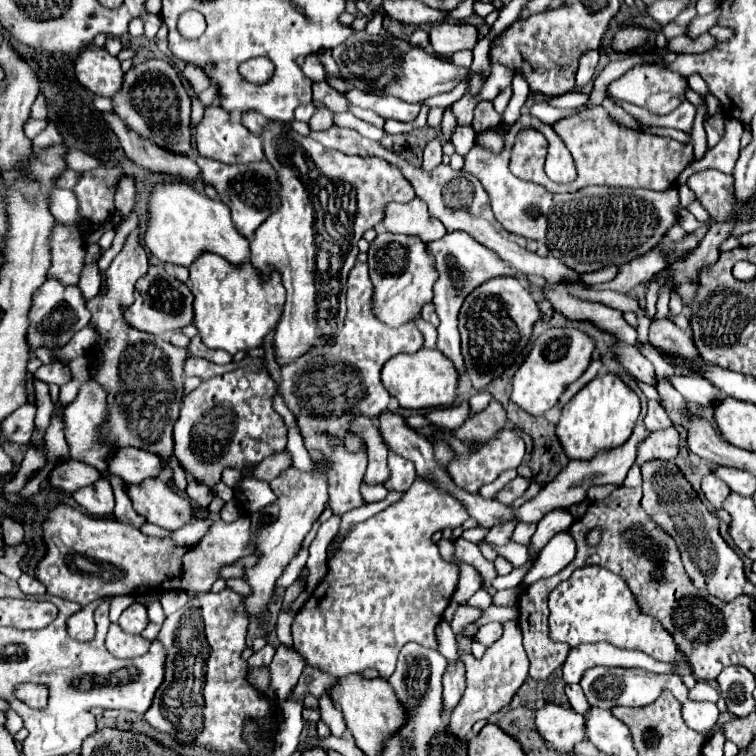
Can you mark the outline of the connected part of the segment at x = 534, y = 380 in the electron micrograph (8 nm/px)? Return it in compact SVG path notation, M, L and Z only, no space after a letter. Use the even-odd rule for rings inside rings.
M548 328L534 340L532 350L516 370L510 398L532 416L544 414L558 402L562 392L586 372L594 348L594 340L578 328Z

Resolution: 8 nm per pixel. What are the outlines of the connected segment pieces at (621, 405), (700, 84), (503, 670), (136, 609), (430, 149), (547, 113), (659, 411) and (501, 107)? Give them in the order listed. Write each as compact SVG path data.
M598 374L564 408L556 434L570 460L588 460L602 448L622 446L640 414L640 398L618 374Z
M693 74L687 78L688 85L691 89L702 96L706 96L709 93L709 89L704 80L698 75Z
M516 620L504 622L504 634L492 646L486 648L480 660L472 658L472 654L462 654L462 662L466 664L466 690L462 694L460 704L454 708L446 730L458 738L466 736L472 730L472 724L478 720L486 720L494 712L502 710L514 696L514 692L522 686L528 676L528 656L522 648L522 632Z
M134 602L132 606L128 606L122 612L120 620L118 620L120 628L124 632L128 632L128 634L140 634L148 626L148 622L150 620L148 620L148 614L146 614L146 606L142 606L138 602Z
M432 140L426 148L424 148L424 162L422 168L429 172L438 168L442 164L442 144L438 140Z
M540 102L540 104L534 104L534 106L530 108L530 114L538 116L538 120L542 120L542 122L546 122L546 124L554 124L554 122L560 120L560 118L572 116L574 110L558 110L558 108L548 106L546 102Z
M648 400L648 412L644 418L644 426L648 428L648 432L664 430L664 428L672 426L672 422L668 420L668 414L664 412L664 408L656 400Z
M508 86L508 88L504 88L504 90L494 98L494 108L496 108L496 112L502 114L502 112L506 110L506 106L508 106L510 98L512 98L512 88Z

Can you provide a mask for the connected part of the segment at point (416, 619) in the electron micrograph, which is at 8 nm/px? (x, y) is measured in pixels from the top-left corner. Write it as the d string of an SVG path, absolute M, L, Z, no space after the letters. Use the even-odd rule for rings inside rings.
M420 476L416 478L416 482L412 484L412 488L402 496L402 500L398 500L396 504L388 506L386 510L378 512L376 516L368 518L366 522L360 522L356 524L356 528L352 528L352 532L348 532L348 536L344 536L344 540L340 540L340 544L336 544L336 556L332 556L332 560L328 560L328 572L326 576L322 578L322 582L316 586L316 590L312 592L312 596L306 600L306 604L300 608L300 612L294 616L294 622L292 622L292 638L294 638L294 648L296 652L300 652L300 656L304 656L304 660L308 660L306 666L312 666L312 668L318 668L322 672L328 672L330 676L346 676L350 672L364 672L366 668L374 668L380 672L382 678L390 678L394 668L396 668L396 658L398 658L398 652L402 650L404 644L408 642L418 642L426 648L438 648L438 640L436 640L436 626L440 624L442 620L442 614L444 610L448 608L450 600L452 600L452 594L456 592L458 588L458 580L460 580L460 564L470 564L476 568L476 572L480 574L482 578L482 588L490 588L492 586L492 580L498 576L496 574L496 568L492 562L488 562L482 554L480 554L480 548L472 542L466 542L466 540L458 540L454 542L454 558L456 562L446 562L440 554L438 554L438 546L434 546L432 542L432 534L437 531L442 531L445 528L451 528L462 526L463 523L469 518L468 512L464 512L464 504L460 504L458 500L452 500L452 496L448 496L448 492L440 492L440 488L432 488L432 484L428 484L428 480L420 480Z

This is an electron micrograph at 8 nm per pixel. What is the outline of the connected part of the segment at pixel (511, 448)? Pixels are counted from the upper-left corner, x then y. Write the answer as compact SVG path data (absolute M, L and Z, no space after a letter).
M442 428L442 430L444 430L446 442L448 442L448 444L454 448L454 452L456 452L456 460L448 466L448 474L452 476L452 480L454 480L456 486L466 488L468 492L476 492L476 494L478 494L480 488L482 488L484 484L488 484L488 482L494 482L500 472L510 470L510 468L516 468L516 466L522 462L520 458L524 458L524 454L526 454L526 444L524 444L524 440L522 440L520 436L516 436L510 428L504 428L502 432L498 432L494 438L490 438L490 440L488 440L478 452L474 452L474 454L470 454L470 448L468 448L466 442L454 438L454 436L450 434L450 430L446 430L446 428Z

